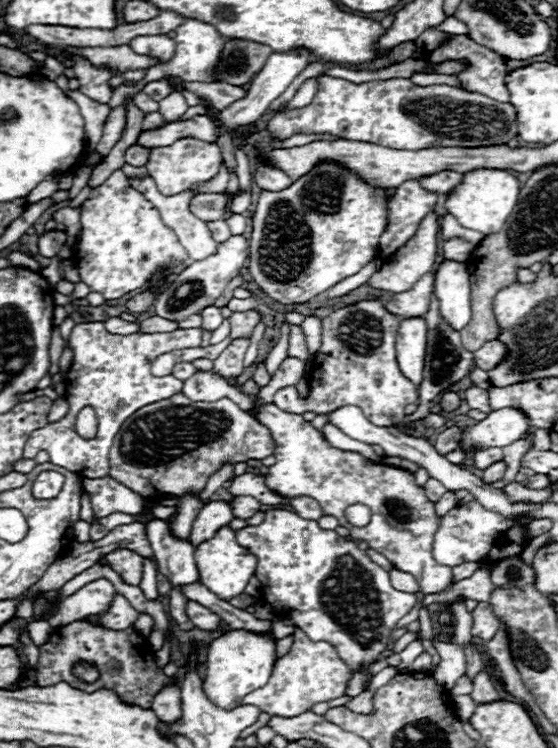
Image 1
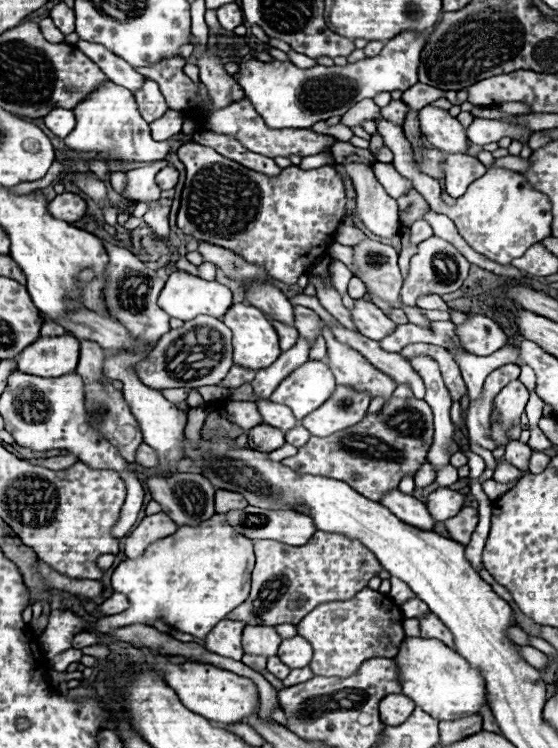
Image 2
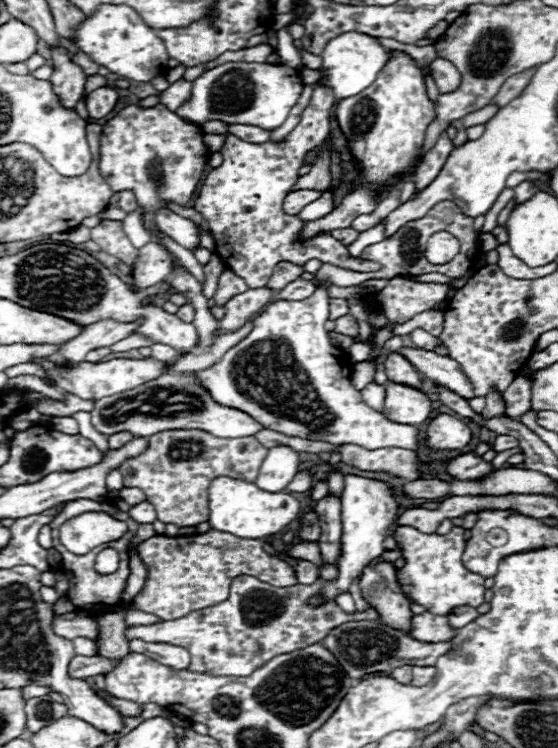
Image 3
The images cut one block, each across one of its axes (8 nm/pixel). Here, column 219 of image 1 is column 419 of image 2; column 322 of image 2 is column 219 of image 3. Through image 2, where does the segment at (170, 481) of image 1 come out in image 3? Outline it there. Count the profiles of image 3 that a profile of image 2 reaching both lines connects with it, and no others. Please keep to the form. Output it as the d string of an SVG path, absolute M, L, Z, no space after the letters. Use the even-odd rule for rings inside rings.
M164 430L148 438L148 448L120 466L124 486L140 488L148 502L154 504L156 516L164 524L176 524L178 528L196 526L208 520L208 486L218 476L238 476L238 478L254 478L266 458L268 448L262 446L254 436L250 438L216 438L204 430Z

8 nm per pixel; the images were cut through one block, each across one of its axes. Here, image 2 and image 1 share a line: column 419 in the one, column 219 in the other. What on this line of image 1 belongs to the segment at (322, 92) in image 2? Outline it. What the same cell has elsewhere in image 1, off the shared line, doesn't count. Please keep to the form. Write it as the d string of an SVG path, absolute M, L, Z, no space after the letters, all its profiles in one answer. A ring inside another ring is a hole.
M186 20L182 24L180 30L176 30L176 52L174 52L174 58L164 64L164 66L152 66L148 70L148 74L142 78L144 84L148 82L154 82L154 80L160 80L162 76L166 74L174 74L174 76L180 76L182 80L186 82L214 82L214 70L216 66L220 64L220 56L222 56L222 50L224 50L224 36L212 26L212 24L206 24L206 22L200 22L200 20Z

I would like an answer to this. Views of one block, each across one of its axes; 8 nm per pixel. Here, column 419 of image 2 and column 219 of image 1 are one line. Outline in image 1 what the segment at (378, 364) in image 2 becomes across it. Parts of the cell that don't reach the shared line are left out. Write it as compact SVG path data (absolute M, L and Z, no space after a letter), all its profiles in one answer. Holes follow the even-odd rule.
M196 372L196 376L190 376L188 380L184 380L184 390L182 390L190 400L206 400L206 402L212 402L212 400L218 400L218 398L224 398L228 396L230 400L234 400L236 404L240 404L240 408L244 410L250 410L252 402L250 398L246 398L244 394L238 392L238 388L232 388L226 384L226 380L214 372Z

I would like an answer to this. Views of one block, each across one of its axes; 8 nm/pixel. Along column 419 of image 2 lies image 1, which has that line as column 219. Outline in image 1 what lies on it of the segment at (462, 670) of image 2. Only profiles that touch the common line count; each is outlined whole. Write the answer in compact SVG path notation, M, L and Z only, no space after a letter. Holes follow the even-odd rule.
M230 630L222 634L220 638L212 640L206 650L206 670L204 670L204 694L212 704L224 710L232 710L240 706L240 700L256 690L262 688L268 678L272 676L274 664L276 664L276 640L268 634L256 634L248 630Z

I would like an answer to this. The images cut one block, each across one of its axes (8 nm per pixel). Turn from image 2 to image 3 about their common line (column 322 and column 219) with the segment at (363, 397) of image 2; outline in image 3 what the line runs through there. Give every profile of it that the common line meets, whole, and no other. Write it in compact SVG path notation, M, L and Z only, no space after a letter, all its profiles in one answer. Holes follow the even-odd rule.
M164 374L156 380L132 388L132 392L120 392L104 400L96 400L92 410L92 426L106 436L116 432L132 432L132 438L148 438L160 430L204 430L218 438L246 438L264 430L258 420L240 412L238 408L224 408L216 404L196 374Z

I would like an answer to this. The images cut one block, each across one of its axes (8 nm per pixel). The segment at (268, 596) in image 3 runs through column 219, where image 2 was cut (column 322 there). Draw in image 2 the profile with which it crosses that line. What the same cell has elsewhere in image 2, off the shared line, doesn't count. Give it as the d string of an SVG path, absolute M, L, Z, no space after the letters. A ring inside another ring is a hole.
M364 588L352 600L316 606L298 622L296 628L298 634L304 636L314 648L314 658L310 662L312 672L316 676L344 678L356 674L364 660L394 658L402 640L406 638L402 622L404 614L394 600L390 600L386 594Z

